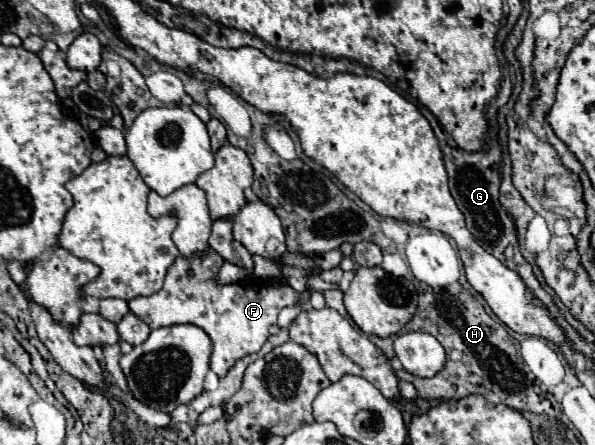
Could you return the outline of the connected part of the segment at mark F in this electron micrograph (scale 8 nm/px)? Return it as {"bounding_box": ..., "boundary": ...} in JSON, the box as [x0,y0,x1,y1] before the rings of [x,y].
{"bounding_box":[128,251,300,377],"boundary":[[[212,251],[208,259],[200,259],[200,271],[196,271],[196,279],[188,279],[188,275],[184,275],[184,267],[188,267],[188,263],[178,257],[164,279],[164,287],[156,295],[132,299],[132,303],[128,303],[130,311],[144,319],[152,329],[178,323],[192,323],[202,327],[214,345],[210,369],[218,377],[224,377],[230,367],[244,355],[260,351],[270,335],[270,327],[276,325],[278,313],[284,307],[296,305],[300,299],[300,293],[292,291],[292,287],[282,281],[264,285],[216,285],[214,275],[222,263],[224,259]]]}

